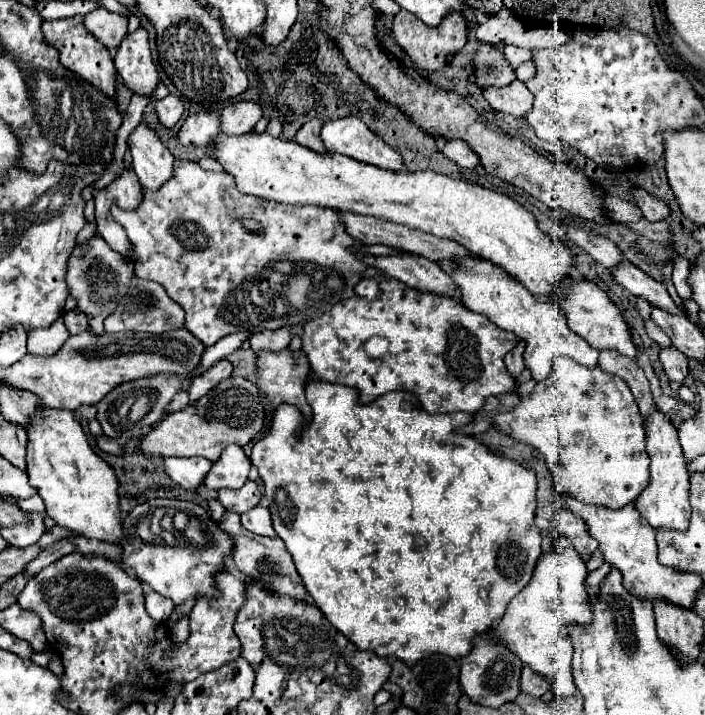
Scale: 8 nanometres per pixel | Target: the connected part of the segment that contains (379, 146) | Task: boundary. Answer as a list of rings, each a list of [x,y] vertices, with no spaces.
[[[359,117],[325,121],[321,139],[331,153],[341,153],[381,169],[401,171],[401,155],[385,145]]]

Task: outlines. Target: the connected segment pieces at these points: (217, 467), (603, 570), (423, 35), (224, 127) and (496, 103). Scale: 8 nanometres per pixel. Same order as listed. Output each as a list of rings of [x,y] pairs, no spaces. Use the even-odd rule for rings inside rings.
[[[229,445],[215,461],[213,469],[205,477],[209,489],[241,489],[249,477],[253,463],[245,453],[245,447]]]
[[[603,563],[599,569],[591,571],[589,577],[587,577],[587,585],[589,585],[589,593],[591,593],[591,599],[597,597],[597,591],[599,591],[599,585],[603,581],[603,577],[611,571],[611,565],[609,563]]]
[[[401,9],[393,17],[393,37],[419,69],[437,71],[447,63],[449,55],[455,55],[467,43],[467,21],[453,11],[453,15],[449,15],[441,27],[425,27],[425,23],[421,23],[421,19],[417,19],[413,13]]]
[[[237,101],[223,109],[221,131],[225,135],[245,135],[253,131],[255,123],[261,119],[261,107],[253,101]]]
[[[517,79],[509,87],[487,87],[483,95],[493,109],[515,117],[523,117],[533,105],[533,93]]]

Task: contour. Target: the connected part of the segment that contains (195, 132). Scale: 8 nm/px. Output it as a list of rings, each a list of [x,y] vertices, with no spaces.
[[[219,113],[189,115],[177,133],[177,141],[185,147],[209,147],[219,133]]]

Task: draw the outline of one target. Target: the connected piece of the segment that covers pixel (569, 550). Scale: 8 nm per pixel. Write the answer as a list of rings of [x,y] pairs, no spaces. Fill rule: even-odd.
[[[561,537],[553,551],[541,557],[535,565],[533,579],[527,587],[513,597],[507,605],[495,635],[513,651],[517,657],[529,665],[539,675],[551,679],[551,685],[559,697],[573,697],[577,687],[573,683],[573,643],[569,635],[569,625],[589,627],[591,623],[591,599],[587,595],[587,567],[581,561],[579,553]]]

